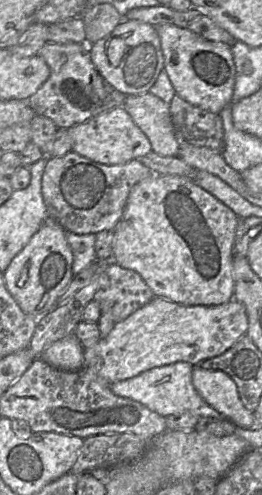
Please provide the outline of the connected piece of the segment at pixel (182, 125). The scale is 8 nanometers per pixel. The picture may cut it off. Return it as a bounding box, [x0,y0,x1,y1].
[169,94,224,154]

